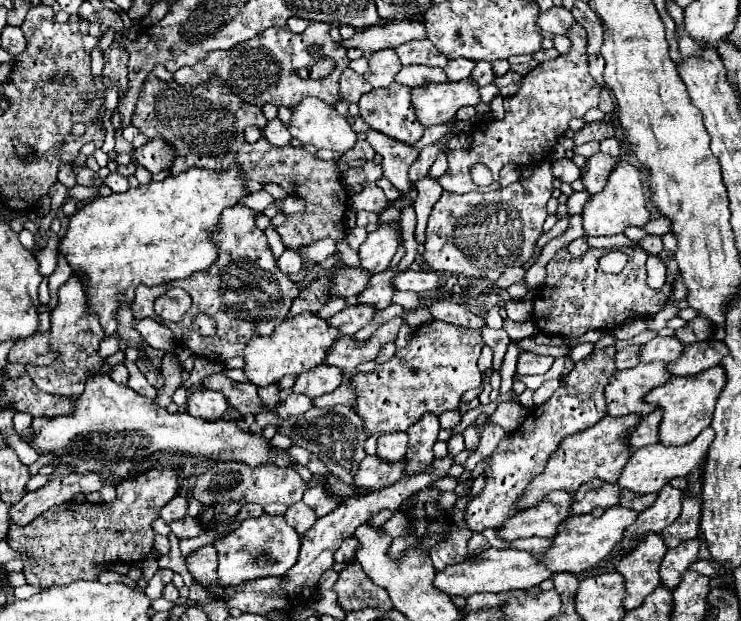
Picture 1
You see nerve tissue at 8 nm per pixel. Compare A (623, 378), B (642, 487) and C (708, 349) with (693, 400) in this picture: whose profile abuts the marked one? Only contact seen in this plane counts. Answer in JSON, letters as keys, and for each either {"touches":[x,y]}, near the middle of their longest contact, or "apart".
{"A":{"touches":[653,389]},"B":{"touches":[682,444]},"C":{"touches":[696,373]}}

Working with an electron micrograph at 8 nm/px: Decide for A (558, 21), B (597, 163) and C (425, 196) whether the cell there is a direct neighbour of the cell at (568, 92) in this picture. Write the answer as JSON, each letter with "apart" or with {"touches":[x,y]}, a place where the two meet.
{"A":{"touches":[569,27]},"B":"apart","C":{"touches":[440,184]}}

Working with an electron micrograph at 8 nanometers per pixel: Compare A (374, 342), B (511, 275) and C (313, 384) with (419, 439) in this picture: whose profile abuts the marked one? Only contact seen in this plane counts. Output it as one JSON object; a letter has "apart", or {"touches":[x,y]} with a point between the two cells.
{"A":"apart","B":"apart","C":"apart"}

